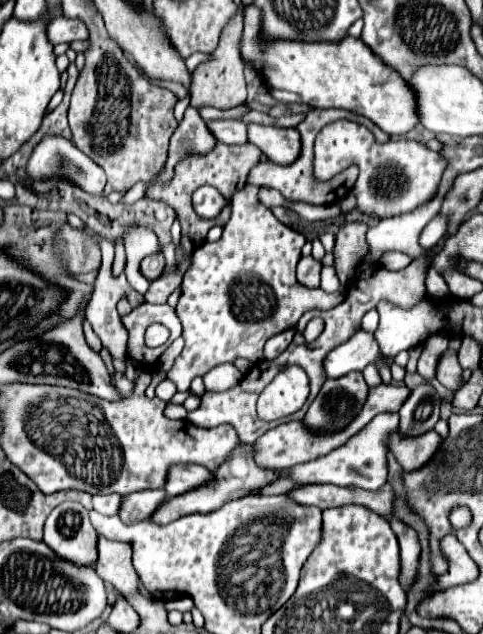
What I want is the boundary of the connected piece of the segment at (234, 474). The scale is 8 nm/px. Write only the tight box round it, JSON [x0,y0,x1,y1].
[153,447,275,523]

